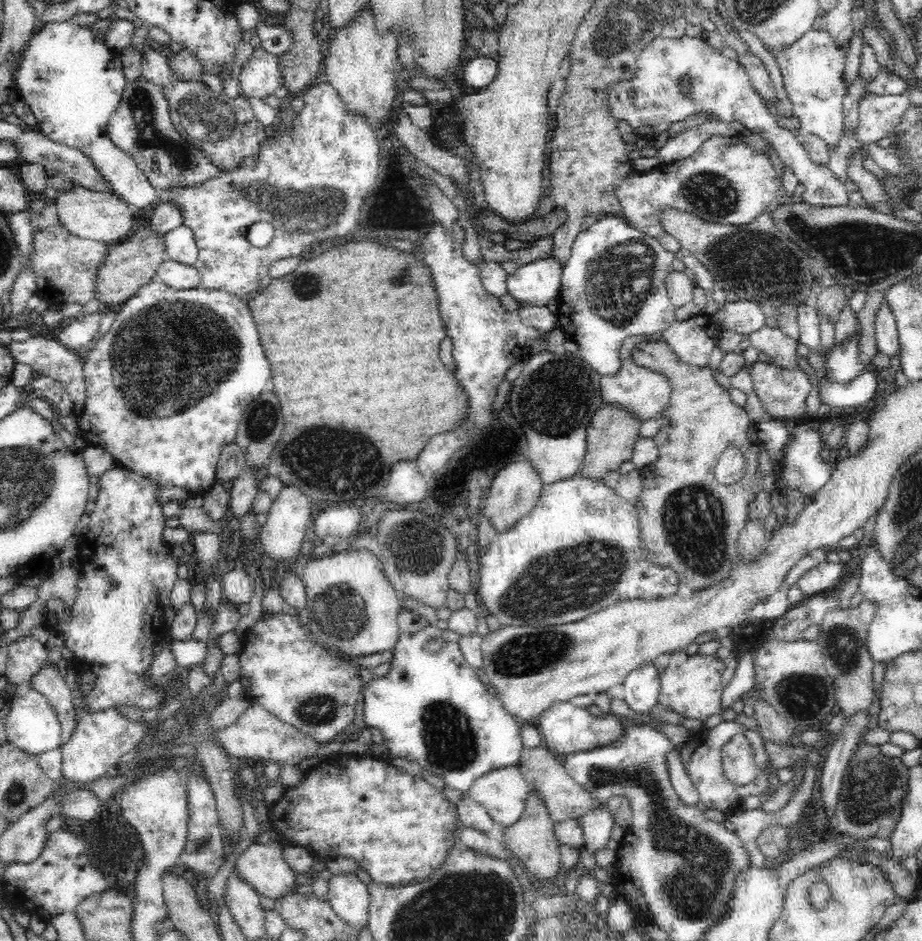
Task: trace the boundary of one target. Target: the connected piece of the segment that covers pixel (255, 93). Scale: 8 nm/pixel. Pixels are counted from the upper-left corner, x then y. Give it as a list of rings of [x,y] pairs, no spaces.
[[[263,47],[254,49],[239,76],[240,89],[245,98],[272,96],[281,83],[281,63],[278,55],[270,54]]]

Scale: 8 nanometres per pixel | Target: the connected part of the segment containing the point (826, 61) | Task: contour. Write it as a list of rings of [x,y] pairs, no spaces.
[[[810,30],[792,46],[773,55],[782,73],[793,114],[800,119],[801,130],[824,140],[829,153],[835,150],[845,131],[843,98],[848,88],[844,83],[845,55],[845,46],[836,45],[828,32],[816,30]]]

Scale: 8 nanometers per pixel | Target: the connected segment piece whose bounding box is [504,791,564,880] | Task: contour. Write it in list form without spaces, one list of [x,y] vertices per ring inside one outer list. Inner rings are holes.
[[[536,791],[529,793],[529,797],[522,813],[522,816],[512,826],[506,828],[504,835],[505,846],[518,858],[518,861],[524,865],[526,876],[536,876],[540,880],[550,880],[558,876],[558,870],[564,870],[560,862],[560,843],[556,840],[554,834],[555,822],[550,819],[548,809],[540,795]]]

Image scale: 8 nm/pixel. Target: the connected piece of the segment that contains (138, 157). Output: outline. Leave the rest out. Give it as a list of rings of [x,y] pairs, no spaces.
[[[144,78],[126,83],[120,106],[112,112],[107,129],[114,145],[134,158],[153,188],[168,190],[174,186],[198,186],[221,172],[204,152],[195,149],[179,134],[171,120],[164,91]]]

